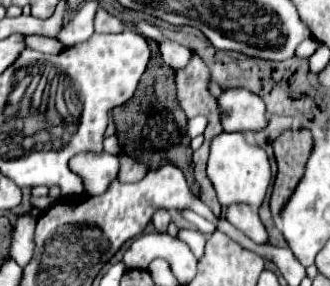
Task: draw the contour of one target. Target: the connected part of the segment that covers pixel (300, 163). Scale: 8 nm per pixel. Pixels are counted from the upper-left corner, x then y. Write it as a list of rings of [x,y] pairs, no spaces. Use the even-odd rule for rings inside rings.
[[[309,129],[299,131],[283,131],[273,143],[275,161],[277,161],[277,175],[269,199],[269,209],[273,217],[281,213],[285,199],[289,199],[293,185],[299,183],[305,163],[309,159],[309,151],[313,149],[313,137]]]

